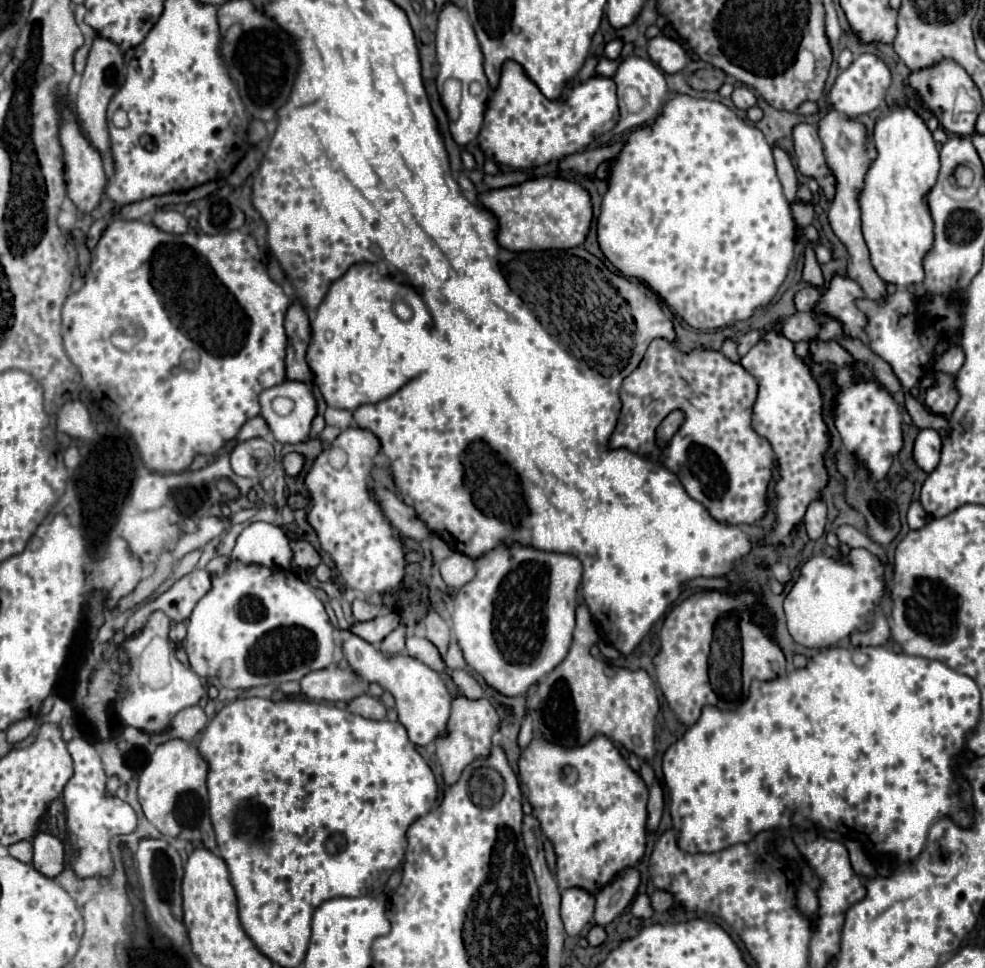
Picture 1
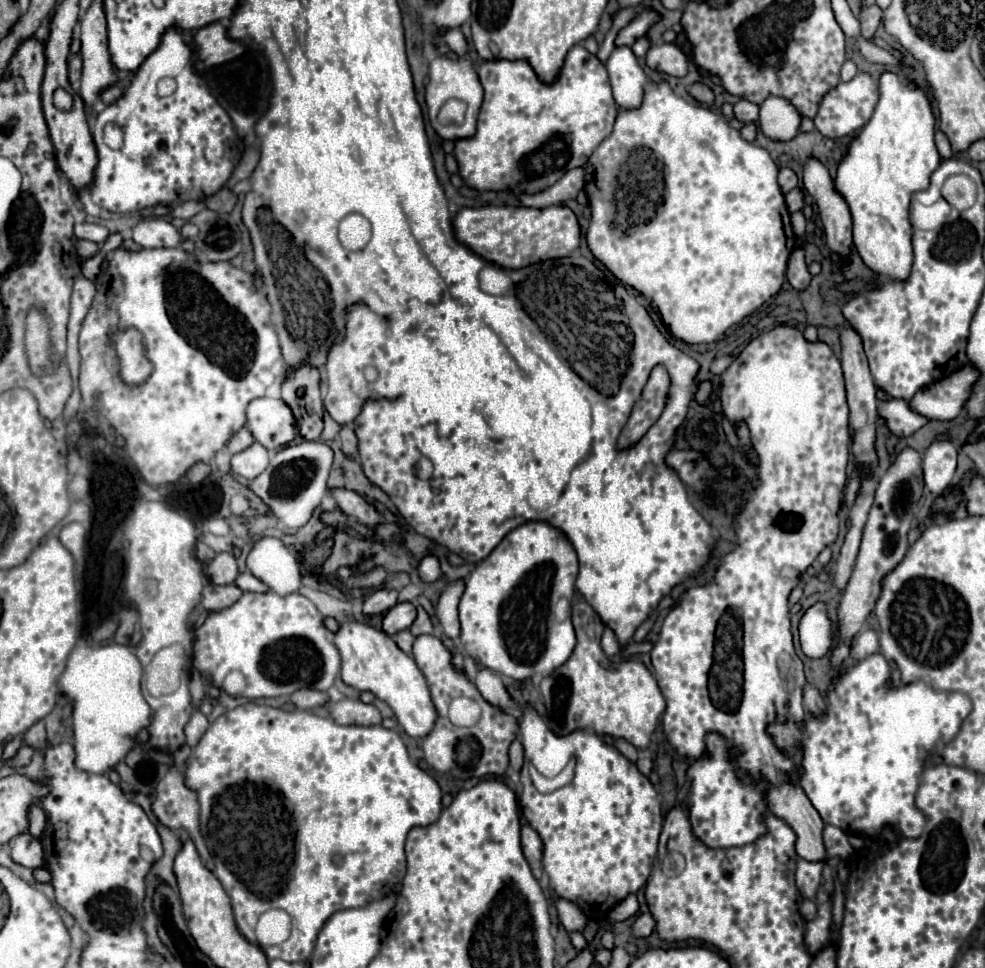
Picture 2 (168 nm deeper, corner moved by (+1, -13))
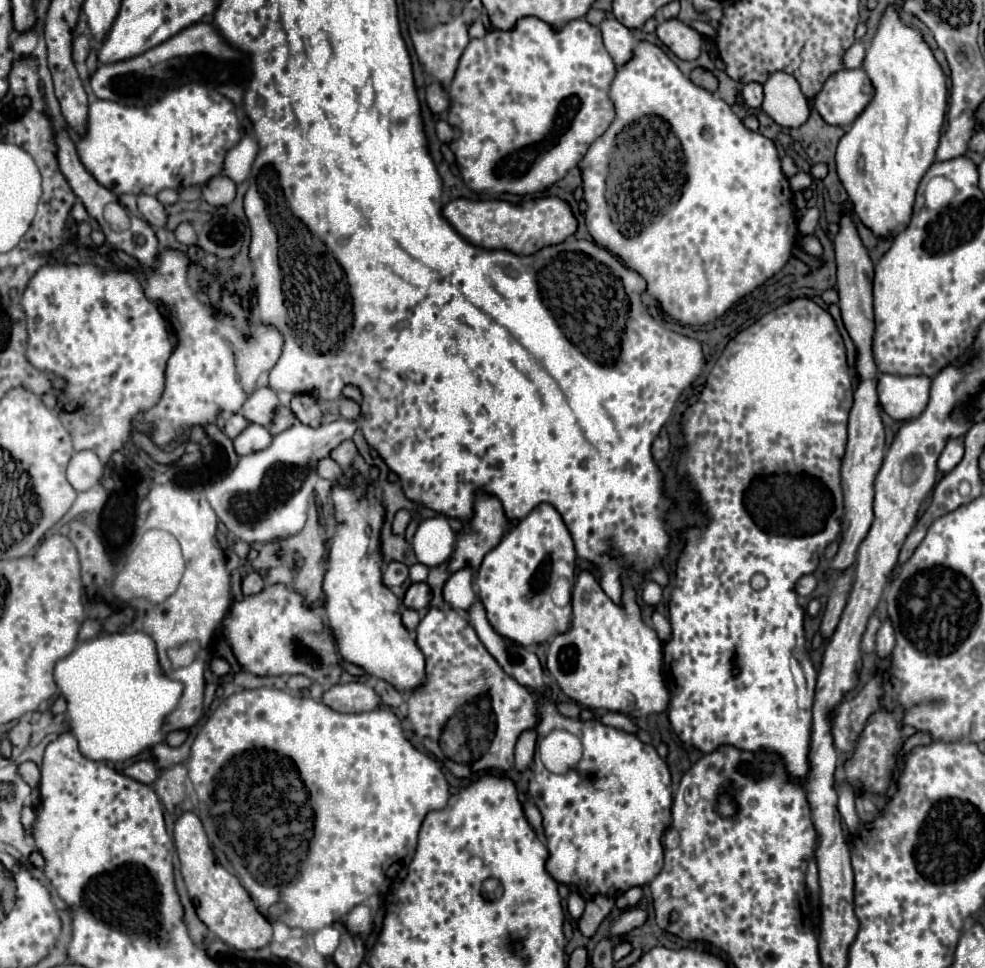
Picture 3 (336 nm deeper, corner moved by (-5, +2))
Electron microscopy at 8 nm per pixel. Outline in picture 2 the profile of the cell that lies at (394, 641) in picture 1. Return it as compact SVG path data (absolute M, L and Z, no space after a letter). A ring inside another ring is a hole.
M400 630L400 632L396 632L392 638L394 638L394 642L398 644L398 648L400 648L400 650L404 650L406 654L410 654L410 652L412 652L414 636L410 634L410 630Z

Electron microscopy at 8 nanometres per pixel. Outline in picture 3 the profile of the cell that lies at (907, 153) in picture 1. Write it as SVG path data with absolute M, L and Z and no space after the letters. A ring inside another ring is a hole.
M894 7L886 9L886 15L882 17L880 27L866 51L862 67L868 73L876 95L870 105L860 113L860 117L852 123L846 135L840 139L836 151L836 165L838 177L854 205L858 219L876 237L888 239L896 235L900 227L908 227L918 183L936 159L940 129L946 115L946 77L938 61L934 59L932 49L924 43L920 31L914 27L906 27Z

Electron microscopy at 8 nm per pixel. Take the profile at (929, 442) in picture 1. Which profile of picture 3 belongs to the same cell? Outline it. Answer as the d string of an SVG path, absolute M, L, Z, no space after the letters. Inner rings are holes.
M952 437L952 439L948 439L948 441L946 441L946 447L944 447L944 451L942 451L940 459L938 459L938 469L940 469L942 473L952 471L952 469L960 463L962 455L964 455L964 439L962 439L962 437Z

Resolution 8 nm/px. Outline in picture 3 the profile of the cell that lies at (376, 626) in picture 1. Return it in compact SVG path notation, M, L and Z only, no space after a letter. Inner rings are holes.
M412 583L410 589L406 591L402 603L408 609L420 611L420 609L424 609L430 603L430 599L432 599L432 595L430 595L430 587L426 583Z

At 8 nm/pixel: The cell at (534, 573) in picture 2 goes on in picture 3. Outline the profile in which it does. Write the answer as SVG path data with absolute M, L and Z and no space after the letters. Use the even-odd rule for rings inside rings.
M540 503L500 539L474 575L478 599L494 631L522 647L548 643L554 635L566 633L572 621L572 607L556 607L550 591L554 591L562 575L574 577L574 565L576 551L566 523L550 503Z

